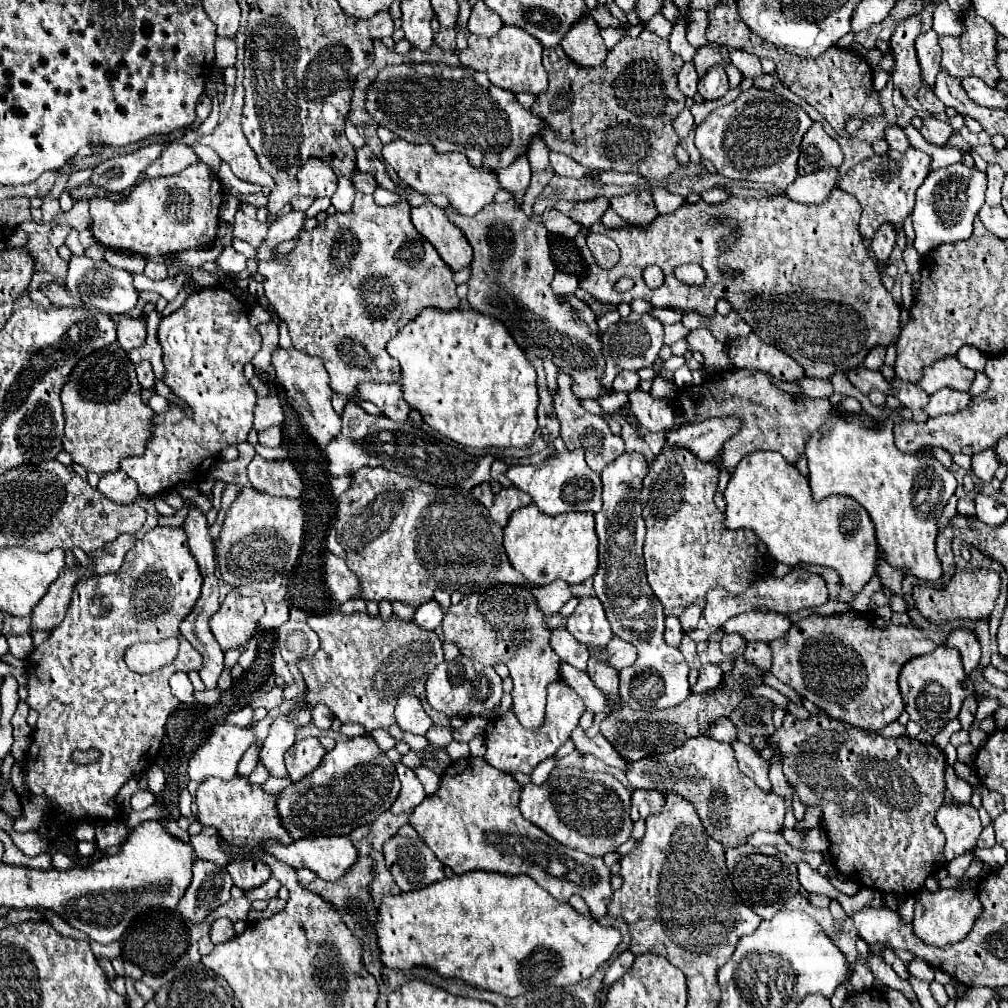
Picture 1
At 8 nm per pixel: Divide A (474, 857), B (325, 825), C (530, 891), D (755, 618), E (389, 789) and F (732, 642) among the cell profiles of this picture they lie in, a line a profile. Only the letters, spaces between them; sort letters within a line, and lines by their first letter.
A
B E
C
D
F

